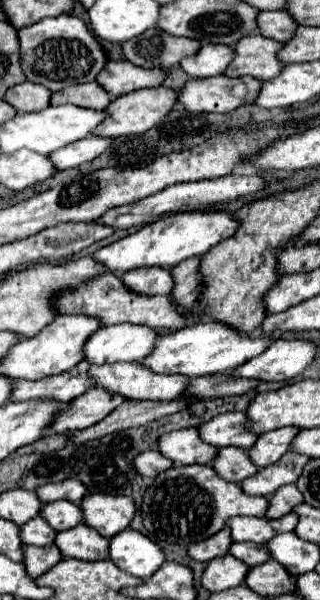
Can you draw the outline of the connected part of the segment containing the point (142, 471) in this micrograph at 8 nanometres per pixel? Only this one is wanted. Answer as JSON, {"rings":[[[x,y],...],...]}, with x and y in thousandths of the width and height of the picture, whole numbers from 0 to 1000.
{"rings":[[[456,750],[419,763],[419,780],[450,800],[481,800],[488,790],[525,783],[538,770],[519,773],[519,763],[488,750]]]}

